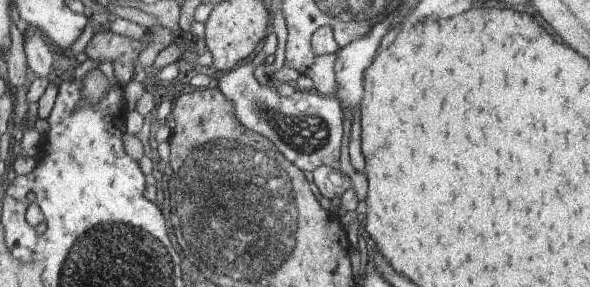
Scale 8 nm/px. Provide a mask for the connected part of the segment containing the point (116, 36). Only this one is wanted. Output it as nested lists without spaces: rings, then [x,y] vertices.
[[[105,28],[91,38],[91,42],[83,52],[93,61],[113,62],[113,70],[117,74],[116,80],[119,80],[124,87],[133,80],[137,64],[141,62],[141,54],[147,46],[149,42],[134,41],[133,38]]]

